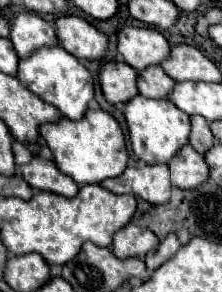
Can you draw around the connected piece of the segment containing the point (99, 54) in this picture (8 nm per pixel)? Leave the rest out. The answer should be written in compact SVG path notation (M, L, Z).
M78 16L56 20L60 46L78 60L102 60L108 52L108 36Z

